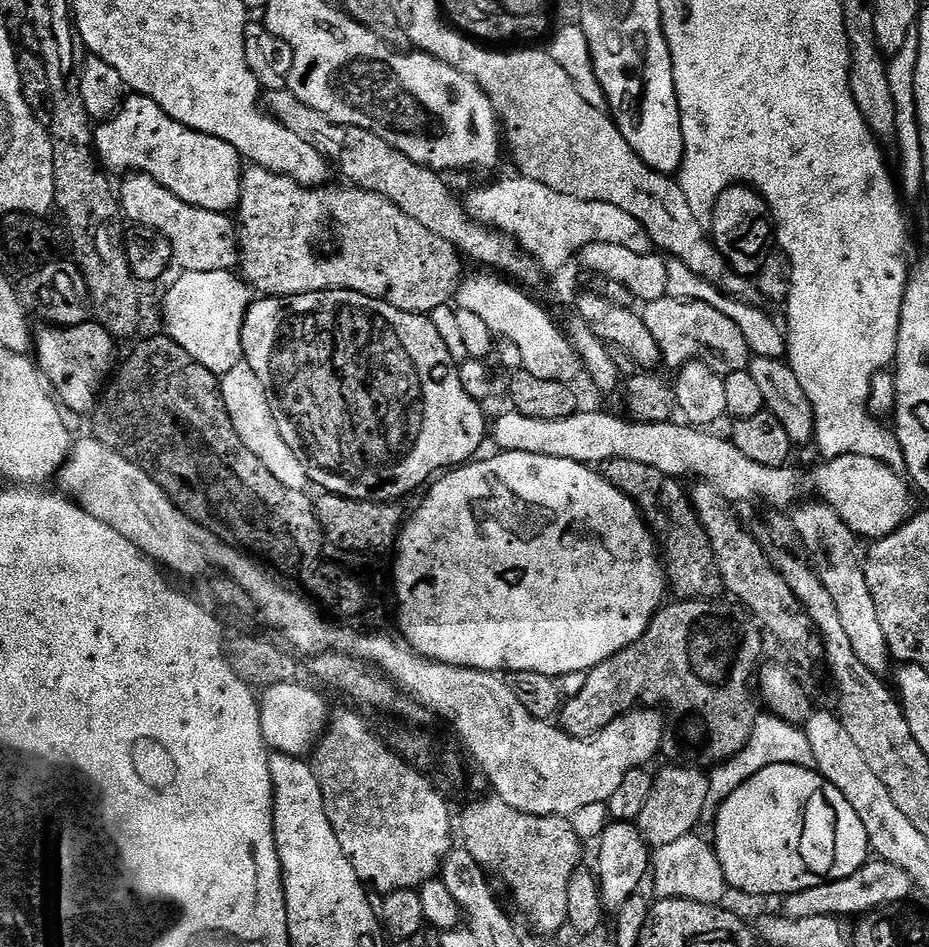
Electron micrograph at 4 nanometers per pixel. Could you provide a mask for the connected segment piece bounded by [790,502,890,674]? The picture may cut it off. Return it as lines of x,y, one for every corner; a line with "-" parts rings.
823,502
804,504
790,519
795,535
804,543
806,551
812,555
811,567
816,577
830,590
830,598
834,598
834,606
838,610
838,618
850,637
850,646
854,646
854,654
858,654
858,662
871,672
883,673
883,668
890,661
886,634
882,634
882,622
878,622
878,606
874,606
874,594
870,594
870,586
866,586
866,570
861,541
856,533
838,518
834,509

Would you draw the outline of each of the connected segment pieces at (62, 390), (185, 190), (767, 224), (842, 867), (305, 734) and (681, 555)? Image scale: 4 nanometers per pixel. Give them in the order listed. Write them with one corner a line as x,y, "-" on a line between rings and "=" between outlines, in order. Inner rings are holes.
85,322
74,328
44,326
41,329
41,332
36,332
34,336
34,360
43,379
50,385
51,391
65,409
68,407
72,412
91,413
98,403
98,393
102,385
109,379
114,368
114,338
95,322
=
132,94
120,105
115,116
97,123
94,128
96,138
96,155
109,173
139,174
154,178
170,194
182,198
195,208
211,212
227,213
228,208
235,209
240,203
240,178
242,175
242,157
236,153
230,142
222,142
222,138
214,138
210,134
202,134
193,128
187,128
182,122
170,118
158,102
139,94
=
733,186
716,199
716,204
710,213
712,219
712,232
710,228
710,239
715,244
716,249
722,253
728,262
728,267
733,272
738,272
742,276
755,277
756,271
760,268
762,257
769,251
770,241
774,236
774,225
768,211
768,203
760,197
759,191
747,186
=
802,764
766,766
766,770
754,774
742,786
738,786
727,796
724,803
720,805
715,813
714,819
716,819
714,847
718,862
722,866
724,883
729,889
737,888
738,891
745,892
748,896
776,896
775,898
783,898
819,884
829,884
835,880
850,878
850,874
854,874
854,870
861,868
870,859
866,826
862,826
862,818
858,818
858,814
854,814
854,806
850,806
850,802
846,802
846,798
842,798
840,791
828,780
824,779
819,772
=
297,682
263,689
259,697
262,734
265,745
273,753
281,752
287,756
307,757
320,737
324,735
324,729
330,723
328,704
315,692
317,689
312,688
307,688
304,682
=
607,460
602,466
602,475
609,480
619,492
635,500
649,529
662,541
662,552
672,563
666,572
670,581
670,588
680,598
704,598
714,584
714,561
712,547
704,533
704,528
692,511
689,495
686,488
680,485
681,481
674,476
664,476
662,470
654,470
654,466
642,466
642,462
629,460
-
672,512
681,520
681,524
672,524

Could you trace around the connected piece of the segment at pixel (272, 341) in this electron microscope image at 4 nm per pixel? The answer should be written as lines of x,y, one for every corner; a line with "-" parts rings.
350,290
256,298
249,303
248,313
244,315
242,344
244,360
252,367
254,374
258,374
264,391
271,399
276,425
286,446
290,446
298,462
302,462
309,481
313,485
317,484
324,492
333,492
351,500
400,502
403,501
403,496
418,491
420,487
423,489
441,470
451,470
469,463
479,453
476,451
483,446
484,440
486,444
486,433
490,424
489,421
484,421
484,412
480,409
483,408
481,401
470,398
470,394
462,390
457,361
452,360
451,352
436,329
434,320
427,315
403,312
384,300
375,300
372,296
363,296

